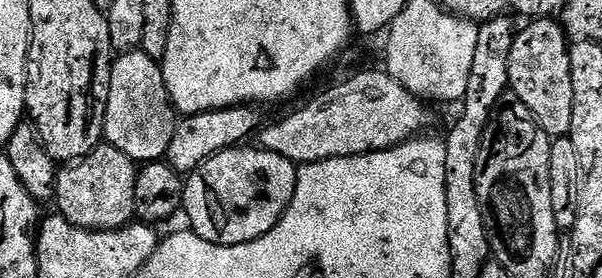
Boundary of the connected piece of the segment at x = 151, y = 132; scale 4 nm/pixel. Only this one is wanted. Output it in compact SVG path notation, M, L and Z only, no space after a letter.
M132 50L118 53L114 57L111 66L111 81L109 82L109 102L105 110L105 122L103 123L103 138L106 143L111 144L121 154L125 154L136 165L154 164L162 161L169 150L169 142L173 142L173 134L177 123L175 105L172 104L163 69L160 61L149 58L142 50Z

